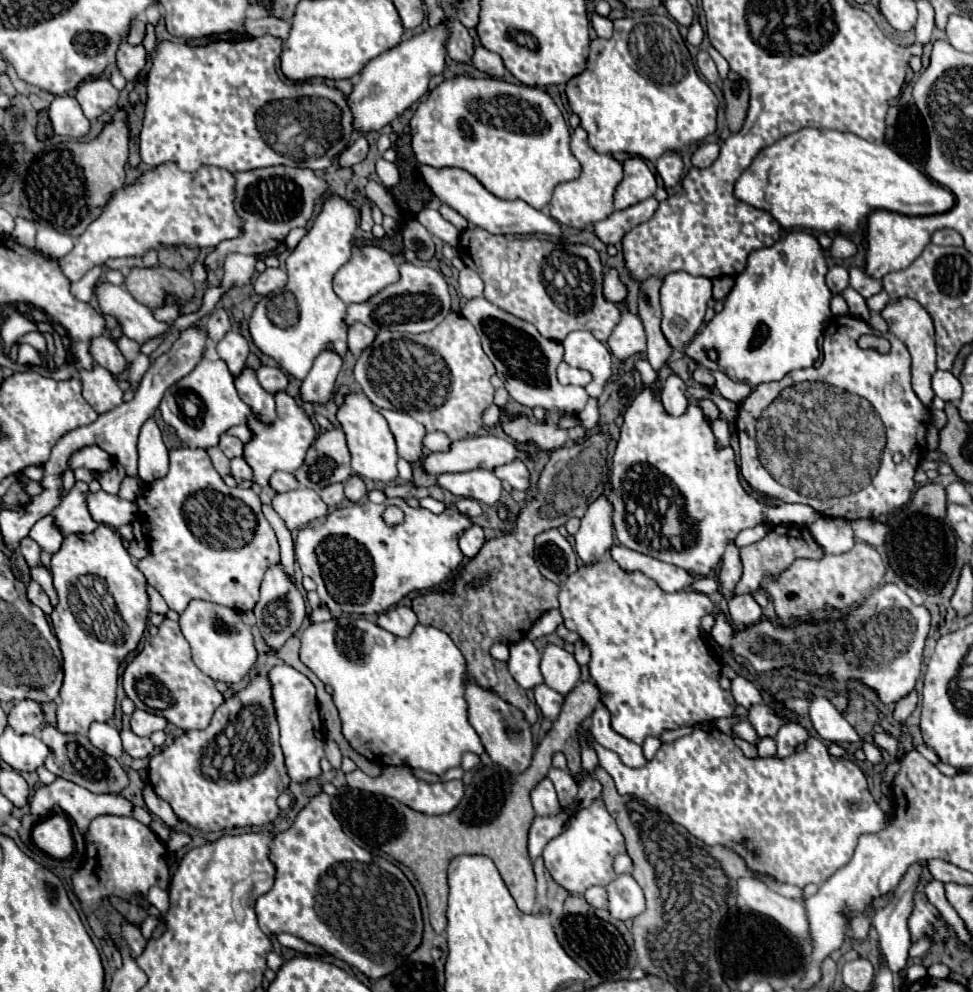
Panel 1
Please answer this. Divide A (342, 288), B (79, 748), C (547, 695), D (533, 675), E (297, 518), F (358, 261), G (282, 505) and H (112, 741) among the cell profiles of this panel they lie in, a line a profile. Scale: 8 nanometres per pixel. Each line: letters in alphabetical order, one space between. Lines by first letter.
A F
B
C
D
E G
H

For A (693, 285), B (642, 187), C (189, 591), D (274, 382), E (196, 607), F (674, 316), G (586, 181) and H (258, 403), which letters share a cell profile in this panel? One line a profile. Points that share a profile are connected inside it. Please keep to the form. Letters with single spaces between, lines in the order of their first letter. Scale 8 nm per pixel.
A F
B
C
D
E
G
H

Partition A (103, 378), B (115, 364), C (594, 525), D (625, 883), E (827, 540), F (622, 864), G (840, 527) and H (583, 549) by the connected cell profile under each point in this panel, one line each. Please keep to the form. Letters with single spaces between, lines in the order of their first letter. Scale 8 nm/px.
A
B
C H
D
E G
F

